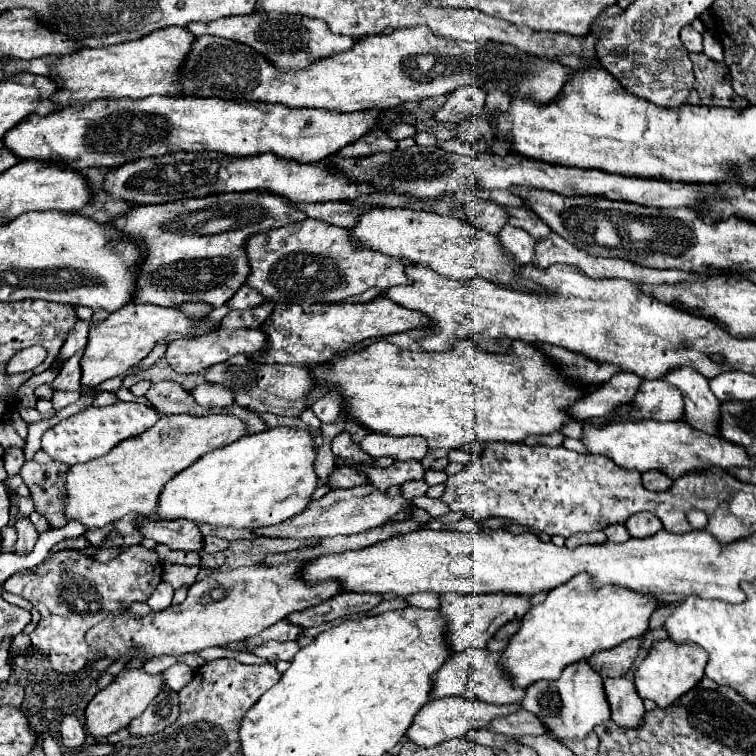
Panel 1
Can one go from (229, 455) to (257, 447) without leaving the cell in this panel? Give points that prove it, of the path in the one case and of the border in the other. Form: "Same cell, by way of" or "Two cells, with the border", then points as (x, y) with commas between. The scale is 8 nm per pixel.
Same cell, by way of (243, 448)

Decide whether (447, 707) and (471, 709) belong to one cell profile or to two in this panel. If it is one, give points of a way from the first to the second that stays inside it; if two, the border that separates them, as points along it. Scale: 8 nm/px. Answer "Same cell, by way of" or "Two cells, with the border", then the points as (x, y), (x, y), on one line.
Same cell, by way of (459, 704)

